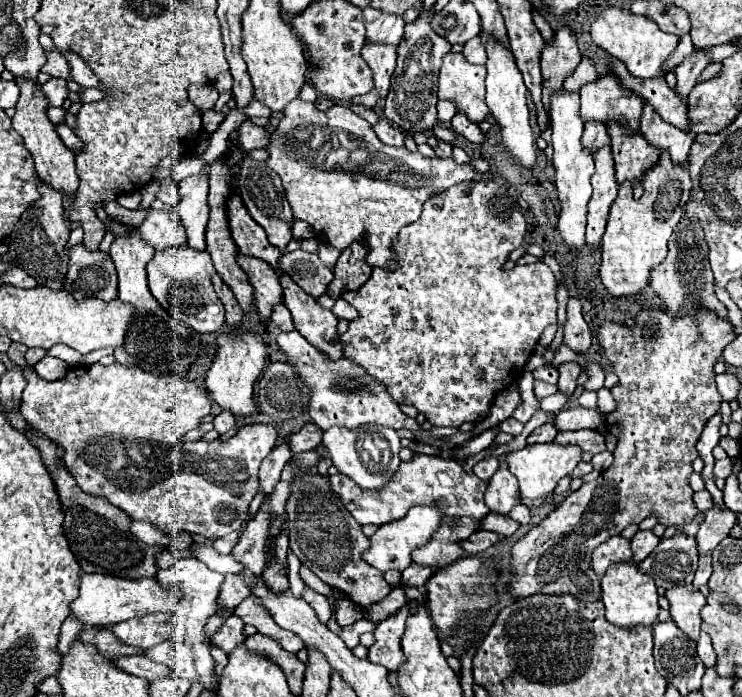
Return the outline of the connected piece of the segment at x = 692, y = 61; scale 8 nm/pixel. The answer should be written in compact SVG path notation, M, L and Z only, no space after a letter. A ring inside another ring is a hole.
M696 50L676 68L676 80L678 80L676 92L680 94L680 98L686 98L690 94L692 86L696 86L696 78L710 62L712 62L712 58L708 56L706 50Z

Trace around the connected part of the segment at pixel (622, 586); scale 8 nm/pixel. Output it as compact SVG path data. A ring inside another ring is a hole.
M634 560L612 564L600 582L602 582L602 602L606 606L608 622L622 628L632 628L636 624L654 624L660 612L656 584L654 578L642 572Z

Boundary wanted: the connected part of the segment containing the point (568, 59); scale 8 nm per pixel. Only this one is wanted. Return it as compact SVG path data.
M568 26L554 32L554 40L542 50L542 76L544 76L544 108L548 108L548 98L552 90L562 90L564 78L582 60L576 46L576 36Z

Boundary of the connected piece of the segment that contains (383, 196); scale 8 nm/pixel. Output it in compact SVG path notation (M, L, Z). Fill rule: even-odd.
M300 98L292 100L286 106L284 118L274 132L268 152L270 158L266 162L280 174L294 218L308 222L324 244L330 244L338 250L344 250L356 240L366 240L370 248L368 264L384 268L396 266L396 262L392 260L392 242L396 240L402 226L412 224L420 218L422 206L428 198L432 198L432 194L440 194L454 184L494 178L492 172L476 172L470 162L456 164L452 158L426 158L420 152L406 150L404 146L388 146L380 142L372 126L350 108L334 104L330 110L320 112L312 102L304 102Z

